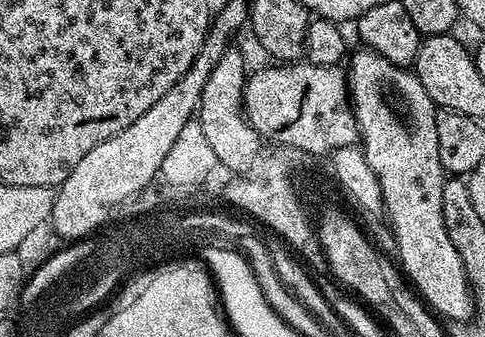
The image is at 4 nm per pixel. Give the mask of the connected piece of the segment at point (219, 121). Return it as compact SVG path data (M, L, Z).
M229 46L217 62L217 66L213 68L208 81L205 82L205 89L202 91L197 109L199 125L209 141L209 146L213 148L216 158L225 160L225 164L229 164L235 170L247 170L251 166L253 156L257 156L259 150L259 141L263 138L253 130L243 112L246 77L244 56L235 49L235 46Z

